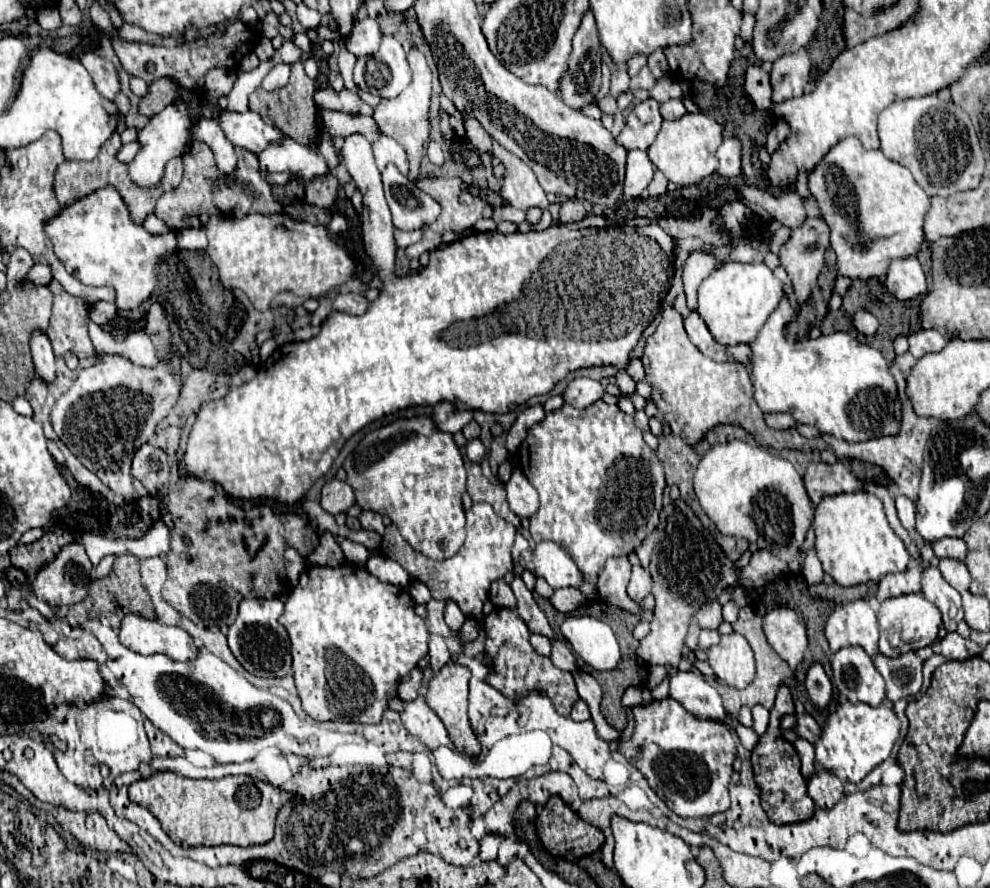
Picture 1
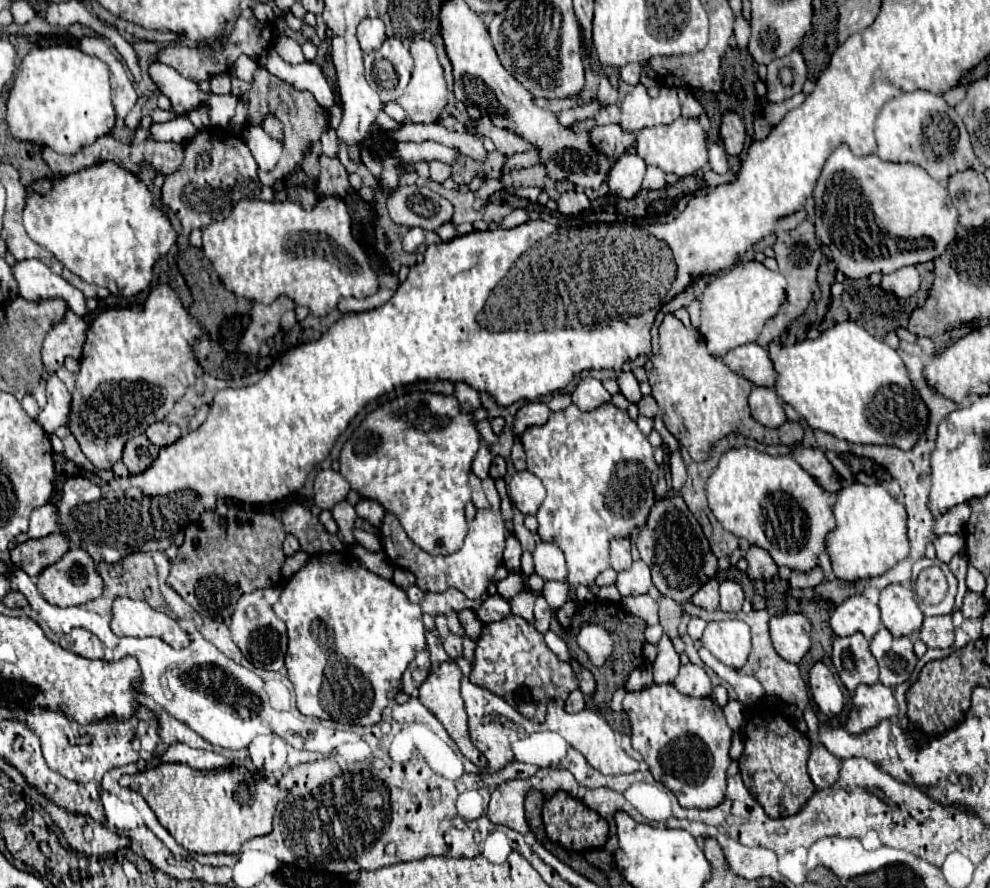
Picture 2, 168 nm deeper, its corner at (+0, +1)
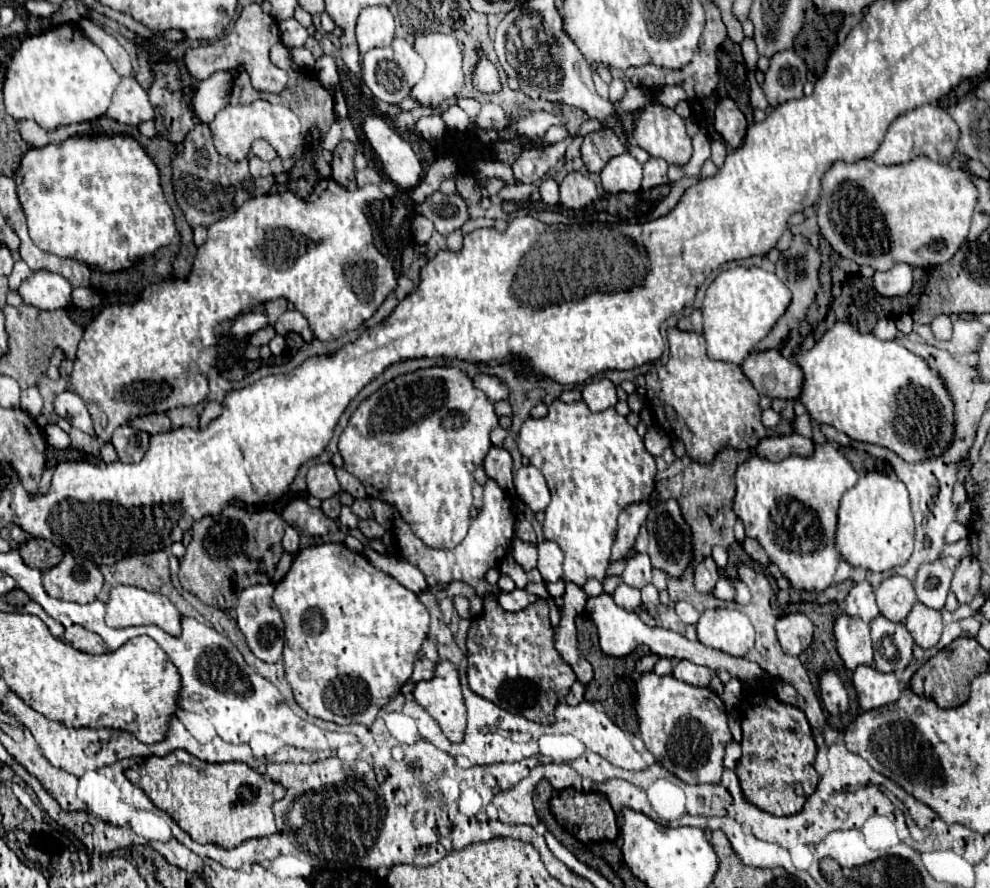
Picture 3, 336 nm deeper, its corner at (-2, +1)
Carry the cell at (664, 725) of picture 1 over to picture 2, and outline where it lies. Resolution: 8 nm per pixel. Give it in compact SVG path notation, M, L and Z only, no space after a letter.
M652 685L644 691L626 693L624 697L624 711L632 725L632 747L640 751L644 757L650 773L658 783L666 789L674 791L678 803L686 809L710 809L726 799L726 769L730 765L730 739L732 731L726 725L722 709L708 697L688 697L676 691L674 685Z

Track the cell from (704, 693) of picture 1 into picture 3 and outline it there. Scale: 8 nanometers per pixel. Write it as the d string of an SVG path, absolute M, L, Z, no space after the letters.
M682 659L676 667L674 667L674 677L682 679L684 683L690 685L698 685L698 687L706 687L710 683L710 669L704 665L696 665L692 661Z

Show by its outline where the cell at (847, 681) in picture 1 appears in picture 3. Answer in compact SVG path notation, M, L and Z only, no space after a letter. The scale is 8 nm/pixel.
M840 615L834 623L836 649L848 669L858 665L872 665L872 641L870 625L862 619L852 619L850 615Z

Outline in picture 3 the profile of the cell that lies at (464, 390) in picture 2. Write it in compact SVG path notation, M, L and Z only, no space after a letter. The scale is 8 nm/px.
M480 373L480 375L474 377L474 385L480 391L484 391L492 403L506 401L508 395L510 395L510 389L496 375L484 375L484 373Z

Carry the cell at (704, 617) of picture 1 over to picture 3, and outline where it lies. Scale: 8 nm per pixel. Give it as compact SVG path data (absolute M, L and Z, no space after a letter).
M712 557L704 558L694 565L694 585L700 593L710 593L718 579L718 567Z

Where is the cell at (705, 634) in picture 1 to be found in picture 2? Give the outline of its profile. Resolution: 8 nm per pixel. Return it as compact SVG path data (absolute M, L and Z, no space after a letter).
M692 617L690 619L690 623L688 623L688 635L694 639L694 641L698 641L698 639L702 639L702 631L706 629L706 621L704 619L700 619L700 617Z

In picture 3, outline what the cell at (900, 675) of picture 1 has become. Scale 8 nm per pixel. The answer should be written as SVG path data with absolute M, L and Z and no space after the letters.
M878 615L870 623L872 647L874 647L874 667L878 671L902 671L912 661L914 639L904 623L892 623Z

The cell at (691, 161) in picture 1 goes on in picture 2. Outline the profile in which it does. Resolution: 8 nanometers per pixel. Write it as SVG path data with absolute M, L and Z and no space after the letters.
M678 117L672 125L646 127L636 135L636 151L646 161L646 165L656 165L666 173L678 177L694 175L708 167L708 139L698 119Z

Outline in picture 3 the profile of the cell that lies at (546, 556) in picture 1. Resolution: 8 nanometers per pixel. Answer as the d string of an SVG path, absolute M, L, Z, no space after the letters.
M544 541L542 545L538 545L538 571L544 581L554 583L562 577L562 561L564 553L554 541Z

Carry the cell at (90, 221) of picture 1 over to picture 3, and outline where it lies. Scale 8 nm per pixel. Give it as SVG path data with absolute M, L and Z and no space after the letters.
M78 135L60 145L30 149L22 155L14 181L28 219L30 237L42 251L78 259L102 271L120 271L134 261L156 253L176 235L174 215L160 187L160 171L132 135Z

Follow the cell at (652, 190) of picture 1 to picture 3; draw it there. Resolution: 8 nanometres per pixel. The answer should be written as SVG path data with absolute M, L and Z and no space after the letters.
M650 157L646 163L644 163L644 179L642 179L642 189L652 189L652 187L658 187L658 185L664 185L668 183L668 163L664 159L656 159L656 157Z

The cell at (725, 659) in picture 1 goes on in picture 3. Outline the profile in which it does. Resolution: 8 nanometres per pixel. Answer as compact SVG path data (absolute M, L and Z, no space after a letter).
M706 609L696 623L698 641L734 657L746 657L754 647L754 627L738 609Z

